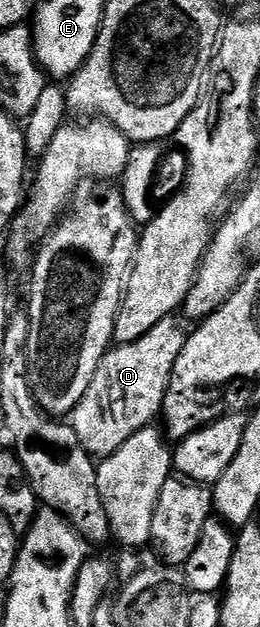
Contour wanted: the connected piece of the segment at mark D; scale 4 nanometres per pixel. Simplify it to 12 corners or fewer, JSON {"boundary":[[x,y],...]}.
{"boundary":[[185,330],[108,350],[69,415],[107,458],[160,417]]}

